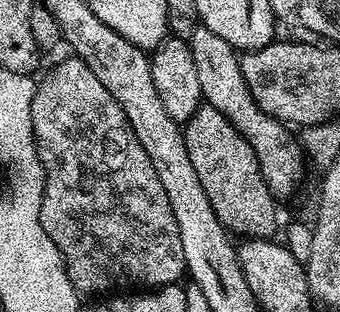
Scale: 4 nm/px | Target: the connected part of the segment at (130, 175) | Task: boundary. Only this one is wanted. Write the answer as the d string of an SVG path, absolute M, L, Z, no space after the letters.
M72 54L66 56L66 60L59 61L42 80L39 80L39 83L33 89L33 101L31 102L31 126L33 127L33 138L37 146L37 158L43 172L45 168L45 197L42 198L41 204L39 200L39 215L43 230L49 235L51 242L55 242L55 246L64 256L65 272L69 275L69 280L78 293L105 292L101 294L109 294L114 290L156 290L165 287L166 284L177 284L180 281L180 276L184 277L186 275L185 259L183 258L183 238L179 238L179 222L175 222L175 214L171 210L171 202L167 202L167 194L163 191L163 182L159 182L159 174L155 174L155 166L151 162L151 158L147 158L147 150L143 150L143 146L139 146L139 138L135 138L135 130L131 130L131 122L127 122L127 114L123 114L119 102L115 102L115 98L111 98L111 94L107 94L107 86L103 86L103 82L99 82L99 78L95 78L95 74L91 74L91 70L78 56Z

